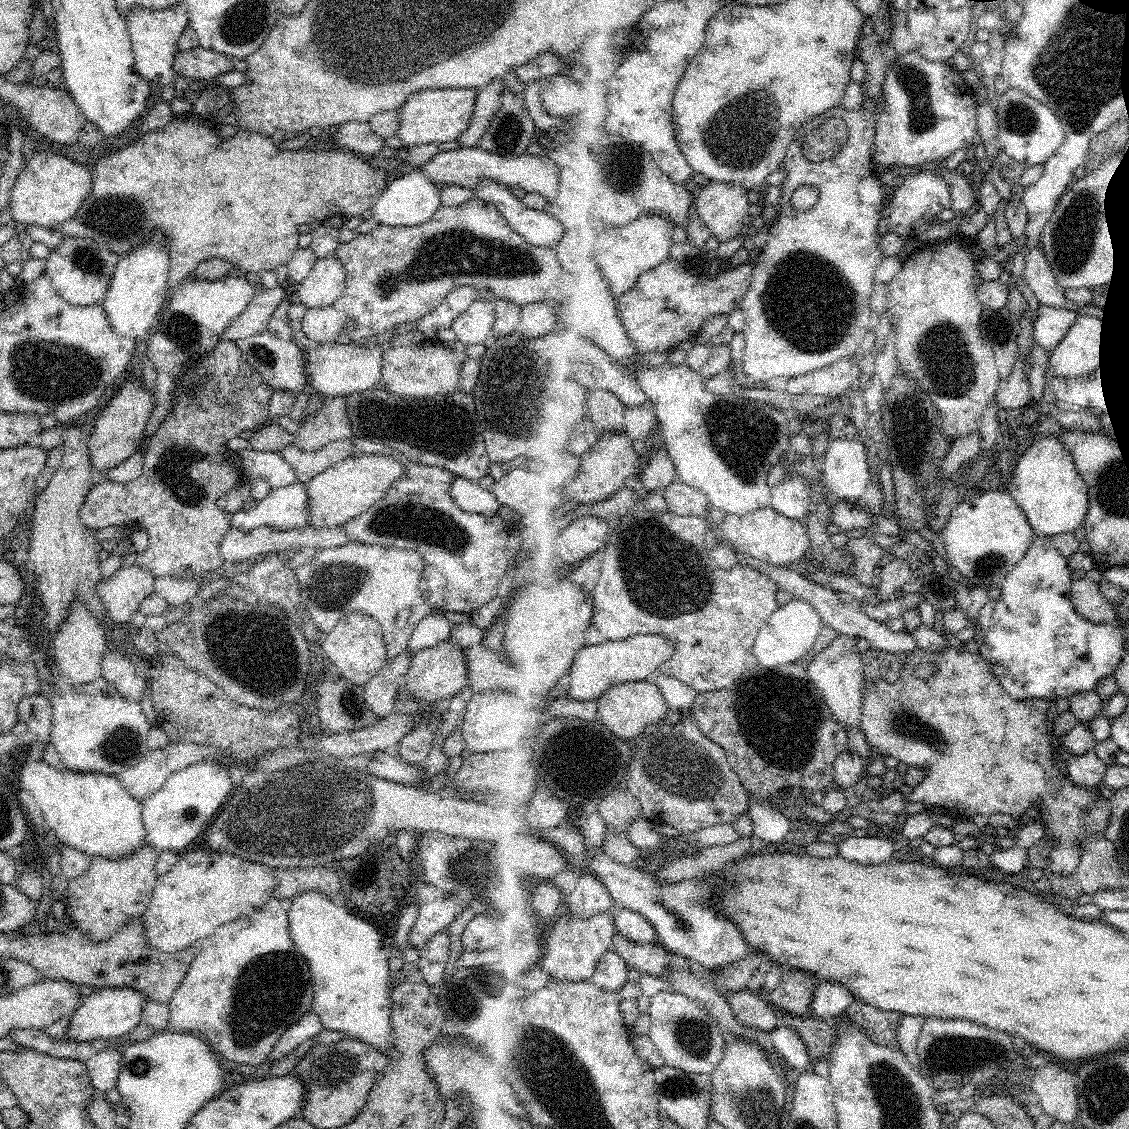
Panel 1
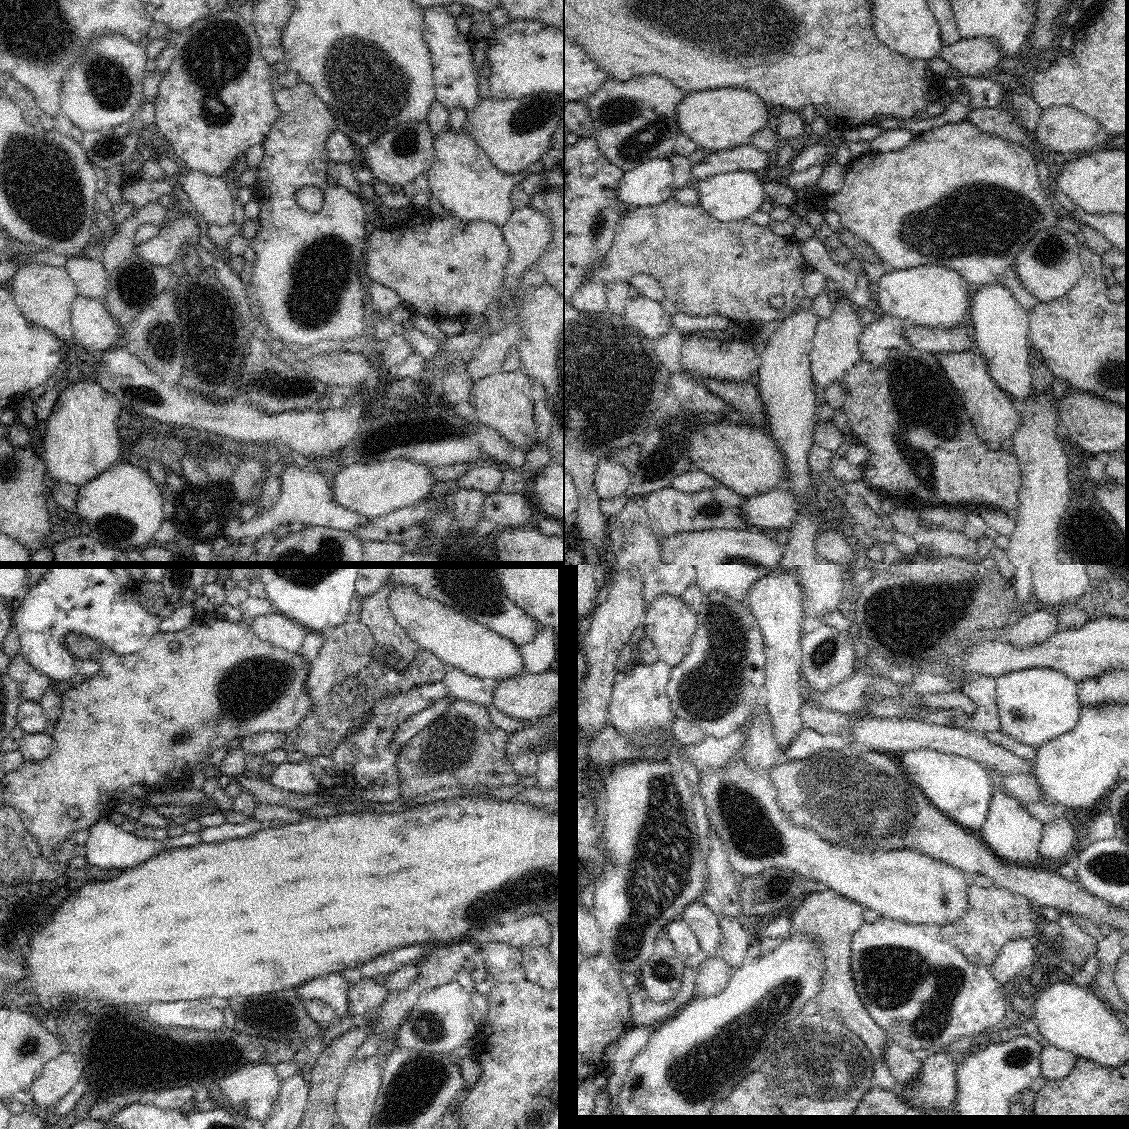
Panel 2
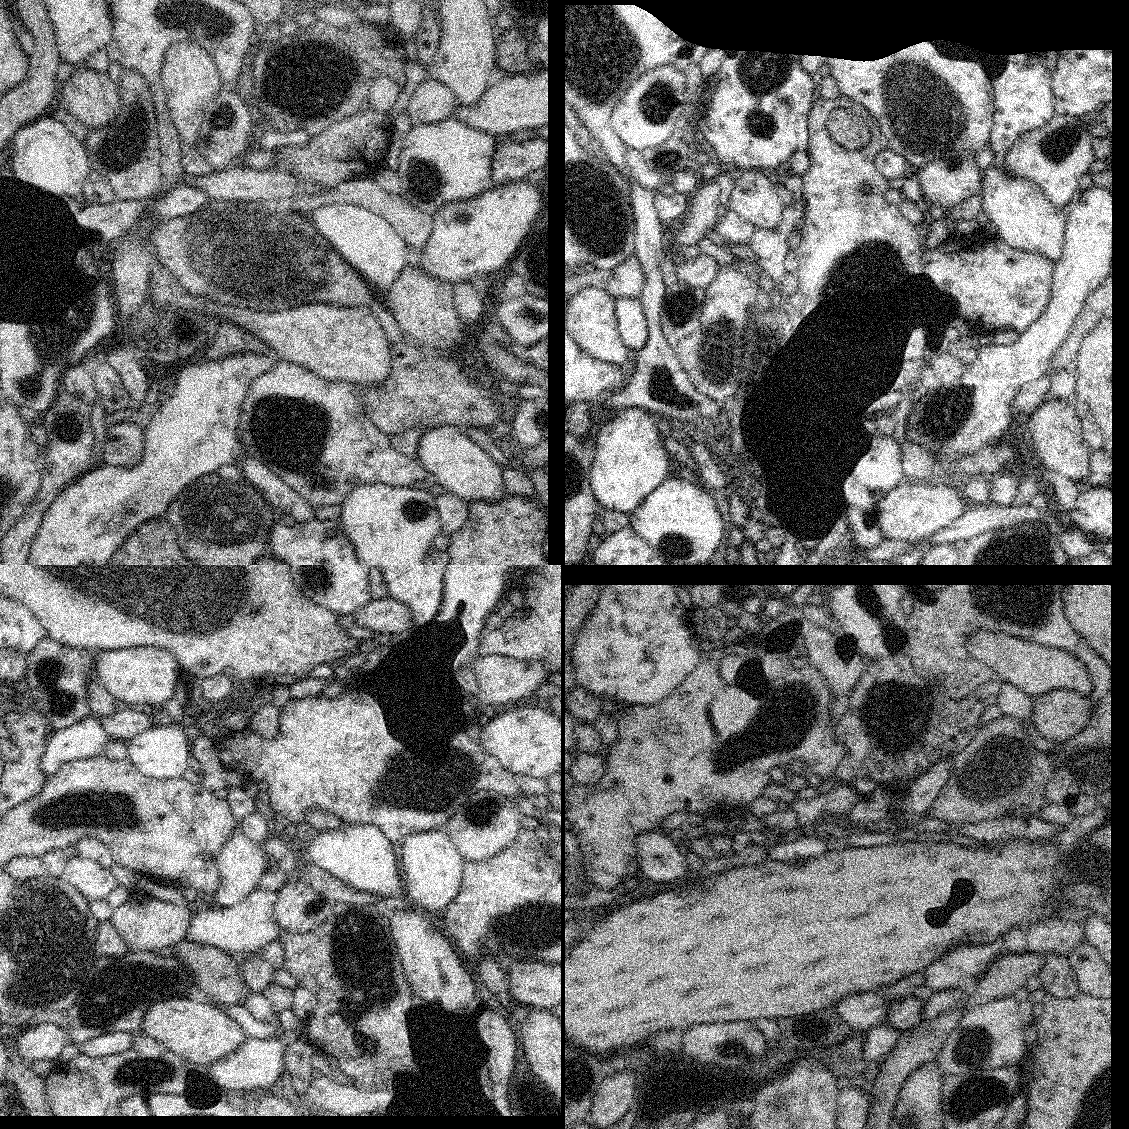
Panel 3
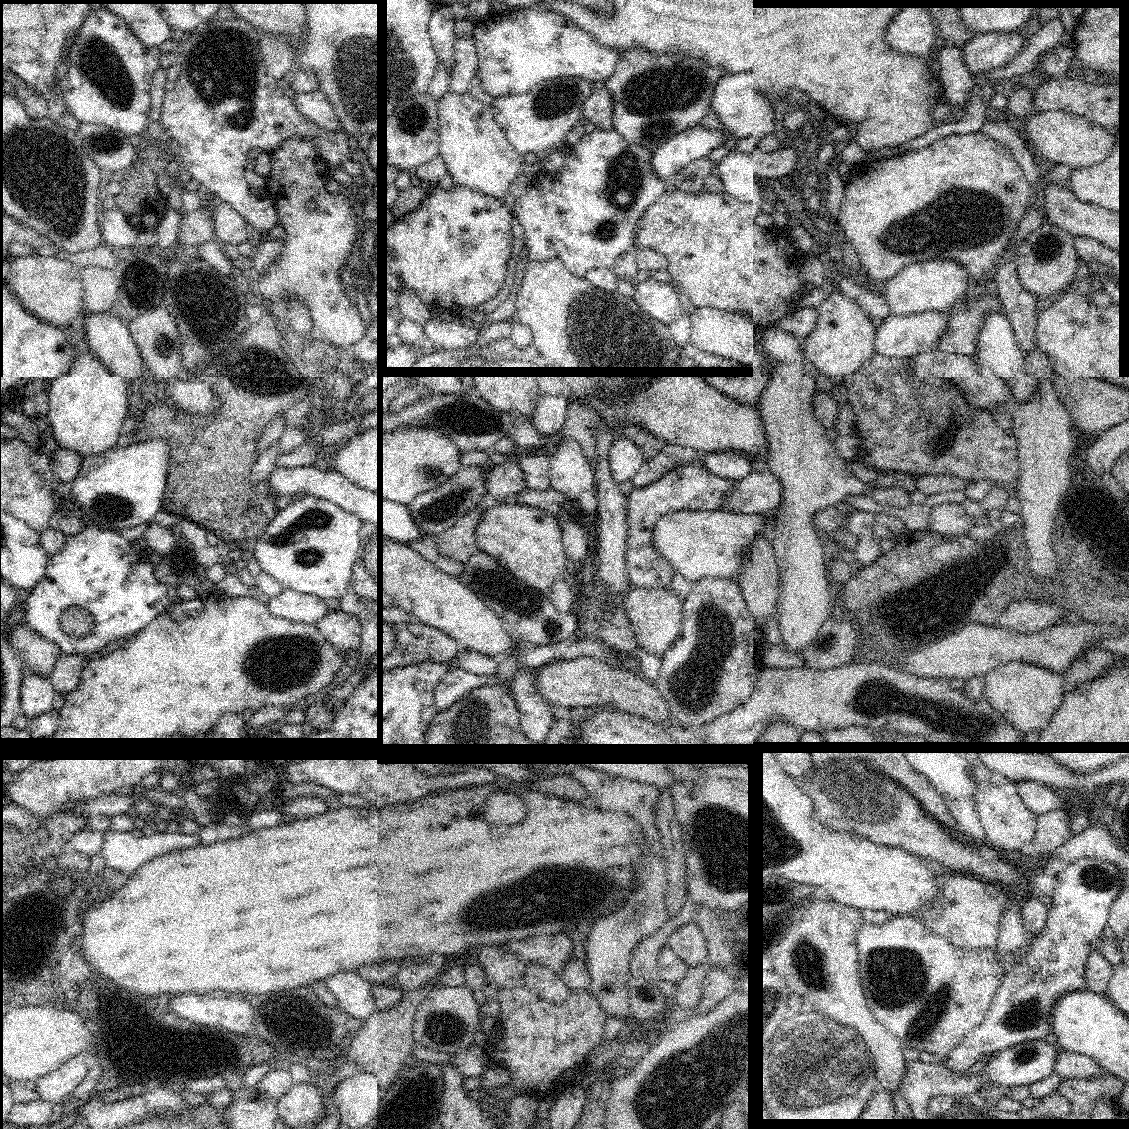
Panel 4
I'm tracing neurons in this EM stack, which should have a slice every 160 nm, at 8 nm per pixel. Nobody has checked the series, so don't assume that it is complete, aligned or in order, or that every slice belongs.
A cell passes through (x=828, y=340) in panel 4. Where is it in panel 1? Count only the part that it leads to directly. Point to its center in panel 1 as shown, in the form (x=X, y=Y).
(x=336, y=370)

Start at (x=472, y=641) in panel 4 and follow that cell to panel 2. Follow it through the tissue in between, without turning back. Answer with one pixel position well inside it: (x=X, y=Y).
(x=459, y=642)

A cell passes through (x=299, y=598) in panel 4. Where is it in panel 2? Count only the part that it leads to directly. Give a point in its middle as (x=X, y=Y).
(x=274, y=629)

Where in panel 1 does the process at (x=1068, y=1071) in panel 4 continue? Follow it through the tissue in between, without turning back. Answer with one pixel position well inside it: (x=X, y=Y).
(x=103, y=1068)

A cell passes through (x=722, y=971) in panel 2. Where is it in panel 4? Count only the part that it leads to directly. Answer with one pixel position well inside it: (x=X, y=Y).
(x=689, y=991)

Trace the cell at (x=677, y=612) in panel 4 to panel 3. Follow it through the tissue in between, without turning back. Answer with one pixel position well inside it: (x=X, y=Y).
(x=94, y=97)

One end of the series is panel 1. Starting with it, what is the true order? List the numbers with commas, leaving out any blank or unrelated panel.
1, 3, 2, 4

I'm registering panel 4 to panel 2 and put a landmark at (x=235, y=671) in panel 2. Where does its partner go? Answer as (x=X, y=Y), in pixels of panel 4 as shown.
(x=243, y=652)

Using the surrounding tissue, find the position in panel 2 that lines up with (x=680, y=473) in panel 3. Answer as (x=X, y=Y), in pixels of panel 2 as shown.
(x=131, y=465)

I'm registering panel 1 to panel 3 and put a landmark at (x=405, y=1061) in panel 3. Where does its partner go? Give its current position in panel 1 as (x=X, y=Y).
(x=155, y=499)

